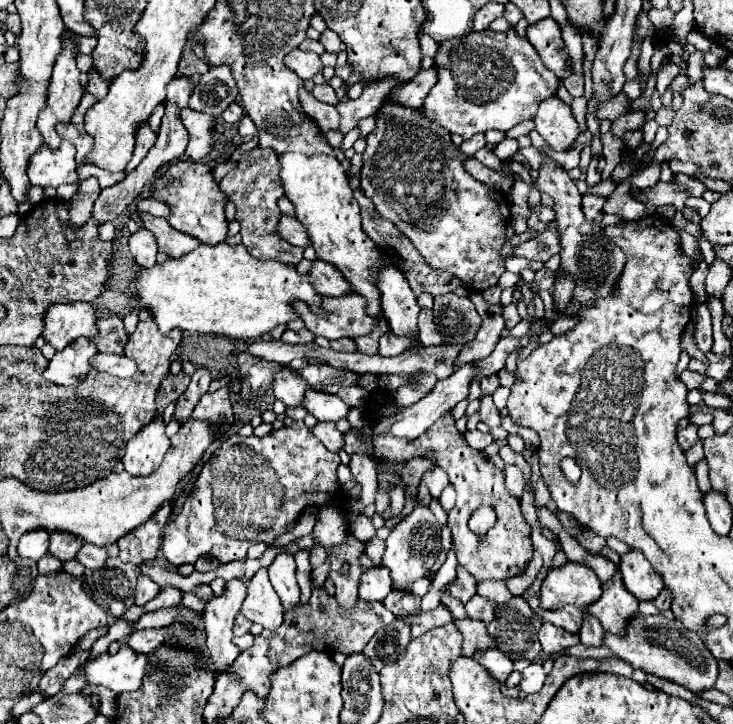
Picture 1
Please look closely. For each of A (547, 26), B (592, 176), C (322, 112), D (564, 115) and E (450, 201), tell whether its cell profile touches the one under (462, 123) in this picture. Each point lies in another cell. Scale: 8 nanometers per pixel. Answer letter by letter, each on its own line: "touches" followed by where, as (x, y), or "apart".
A: touches (541, 58)
B: apart
C: apart
D: touches (539, 105)
E: touches (435, 122)

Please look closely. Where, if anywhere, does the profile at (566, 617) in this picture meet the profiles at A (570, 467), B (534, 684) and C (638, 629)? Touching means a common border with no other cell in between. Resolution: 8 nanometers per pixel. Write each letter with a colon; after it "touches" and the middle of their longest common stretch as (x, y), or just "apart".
A: apart
B: apart
C: apart

